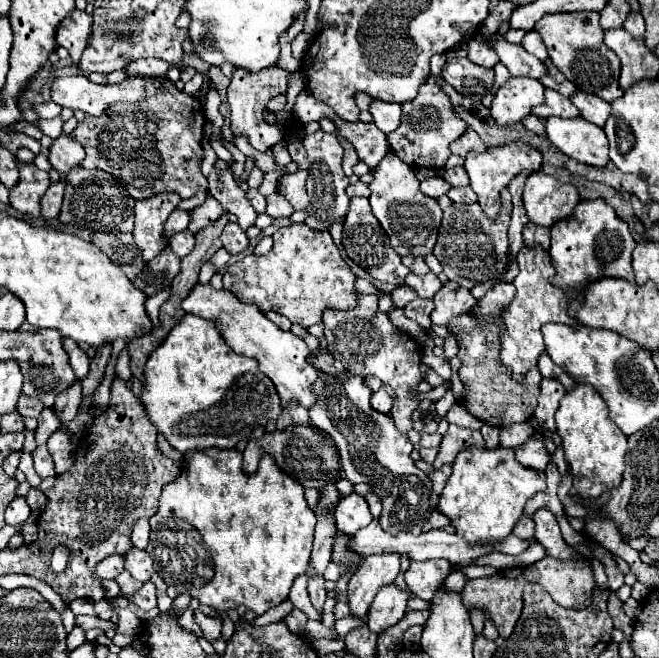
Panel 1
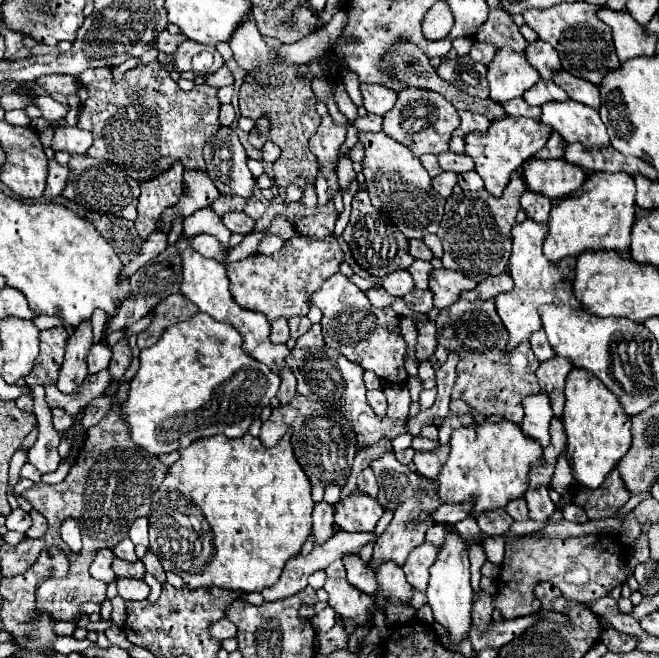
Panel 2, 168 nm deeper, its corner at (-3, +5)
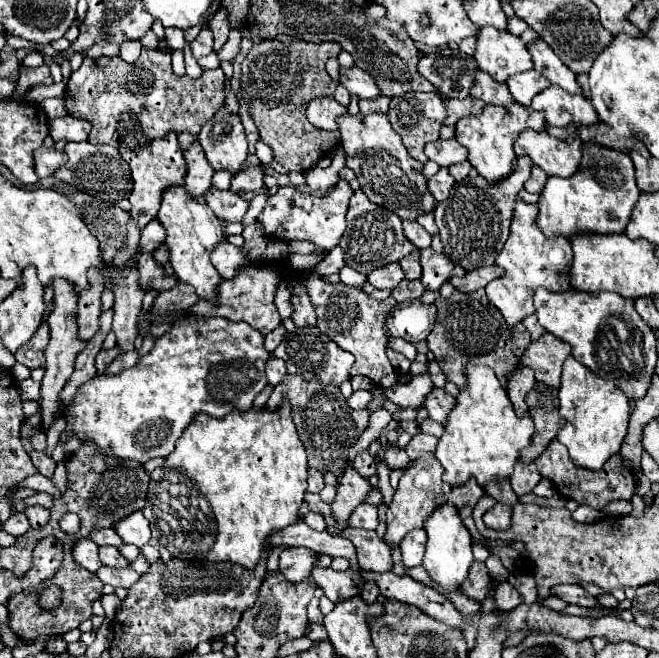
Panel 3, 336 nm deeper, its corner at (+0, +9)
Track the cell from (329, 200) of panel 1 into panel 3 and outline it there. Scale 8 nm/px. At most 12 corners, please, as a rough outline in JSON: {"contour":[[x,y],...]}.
{"contour":[[333,96],[311,100],[307,118],[321,130],[337,130],[347,108]]}

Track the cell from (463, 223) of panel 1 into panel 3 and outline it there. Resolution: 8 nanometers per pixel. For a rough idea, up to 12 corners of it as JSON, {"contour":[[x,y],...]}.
{"contour":[[533,162],[465,178],[435,206],[443,254],[495,264]]}

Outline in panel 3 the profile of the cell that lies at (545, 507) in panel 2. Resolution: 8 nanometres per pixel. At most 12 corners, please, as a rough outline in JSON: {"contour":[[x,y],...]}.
{"contour":[[515,464],[513,478],[509,480],[517,496],[533,492],[541,474],[537,466]]}

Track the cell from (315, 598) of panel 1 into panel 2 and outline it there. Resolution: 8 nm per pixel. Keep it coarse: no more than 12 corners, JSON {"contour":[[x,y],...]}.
{"contour":[[328,502],[314,506],[312,522],[316,544],[332,536],[334,506]]}

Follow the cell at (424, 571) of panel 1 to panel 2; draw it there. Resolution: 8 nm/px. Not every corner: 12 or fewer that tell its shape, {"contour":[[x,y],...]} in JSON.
{"contour":[[422,542],[402,566],[410,586],[428,586],[436,548]]}

